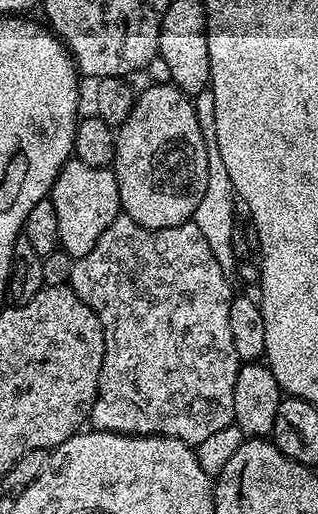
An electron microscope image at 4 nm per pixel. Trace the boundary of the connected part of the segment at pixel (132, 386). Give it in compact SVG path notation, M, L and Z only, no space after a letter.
M125 213L100 233L100 241L84 257L75 259L72 265L72 277L69 287L88 304L96 313L104 333L104 361L100 369L98 396L90 410L89 426L96 431L111 431L117 435L166 435L170 439L179 439L191 445L212 437L212 433L220 433L220 429L234 423L234 386L238 380L240 360L236 353L236 345L232 345L232 325L228 325L228 317L232 309L235 292L230 292L231 280L221 273L220 264L216 261L204 234L200 233L193 221L181 223L168 229L150 231L146 227L136 225Z

